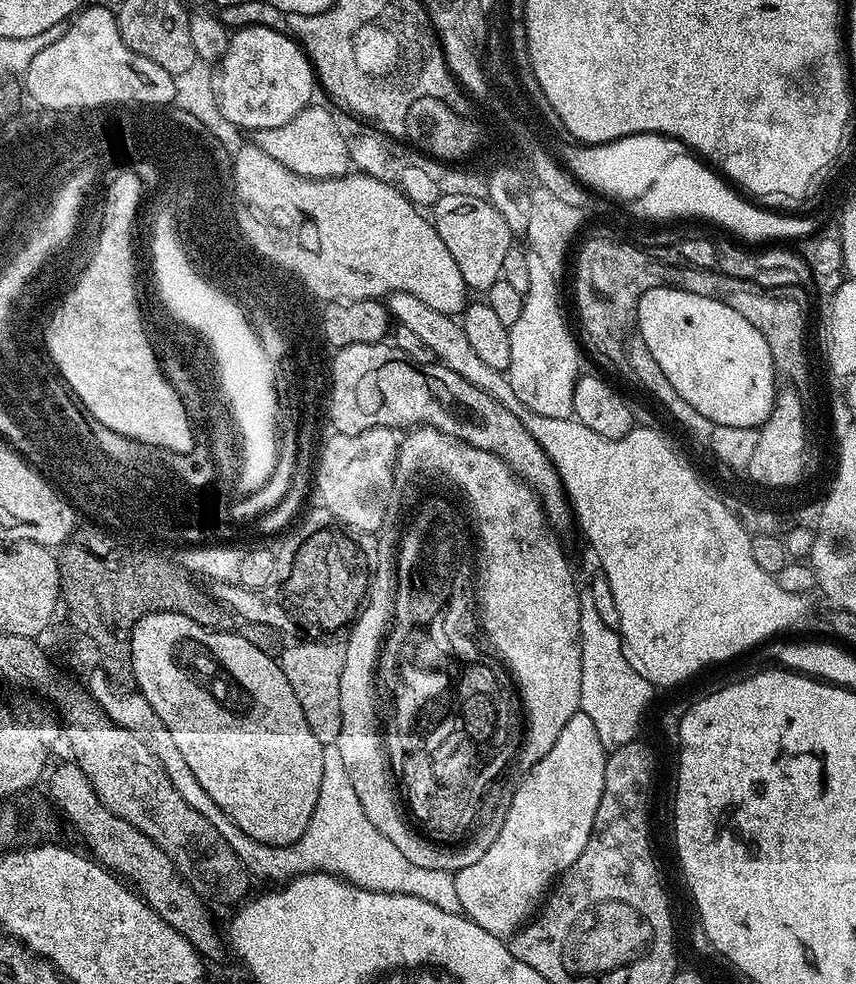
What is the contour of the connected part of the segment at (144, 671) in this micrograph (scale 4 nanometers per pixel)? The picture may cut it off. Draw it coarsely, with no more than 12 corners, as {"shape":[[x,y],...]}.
{"shape":[[148,612],[139,695],[257,842],[310,826],[324,745],[279,663]]}

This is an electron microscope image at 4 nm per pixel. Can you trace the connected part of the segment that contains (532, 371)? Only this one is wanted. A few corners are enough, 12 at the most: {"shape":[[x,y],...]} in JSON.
{"shape":[[536,258],[508,329],[520,404],[570,418],[580,354],[557,261]]}

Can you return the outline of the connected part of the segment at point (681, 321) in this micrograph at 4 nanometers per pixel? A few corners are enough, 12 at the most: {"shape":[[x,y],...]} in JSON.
{"shape":[[642,294],[638,335],[715,426],[759,429],[778,371],[727,299]]}

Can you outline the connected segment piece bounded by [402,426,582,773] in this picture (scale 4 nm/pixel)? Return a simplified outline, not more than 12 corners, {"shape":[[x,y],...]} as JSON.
{"shape":[[417,426],[407,453],[484,520],[484,620],[524,704],[526,773],[580,711],[576,588],[505,460]]}

